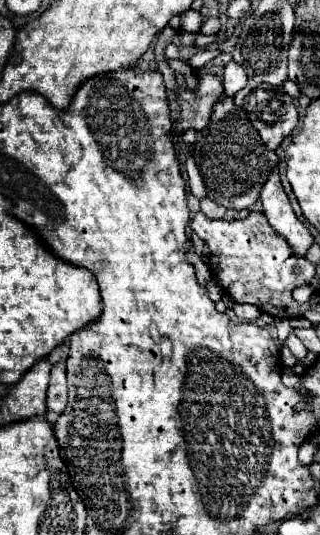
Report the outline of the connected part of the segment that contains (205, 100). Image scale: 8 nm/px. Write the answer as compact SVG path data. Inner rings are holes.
M200 69L198 71L198 89L196 91L182 91L180 97L180 121L178 129L196 129L202 131L206 123L210 121L212 105L218 101L218 97L224 93L222 83L216 75Z

